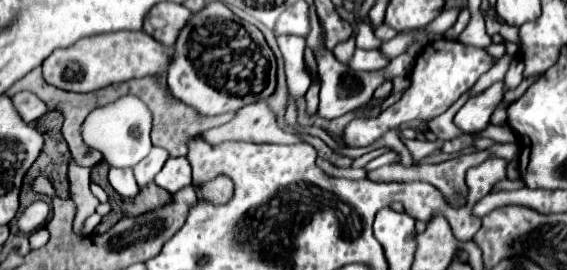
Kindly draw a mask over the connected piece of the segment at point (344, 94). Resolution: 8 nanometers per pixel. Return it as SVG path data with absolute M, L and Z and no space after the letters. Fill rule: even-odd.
M312 32L308 38L308 44L310 48L314 48L314 54L316 54L316 60L318 60L318 74L320 74L320 82L322 82L322 88L320 88L320 106L318 106L318 114L322 118L338 118L338 116L344 116L364 104L368 104L374 96L374 90L378 86L382 86L384 82L388 80L394 80L396 76L408 76L410 70L414 68L414 58L408 56L408 54L402 54L398 58L394 58L386 68L380 68L380 70L374 70L374 72L356 72L352 68L348 68L346 64L338 62L330 50L322 50L320 46L320 34L318 32Z

